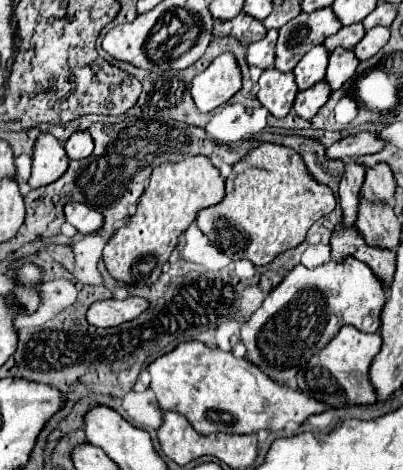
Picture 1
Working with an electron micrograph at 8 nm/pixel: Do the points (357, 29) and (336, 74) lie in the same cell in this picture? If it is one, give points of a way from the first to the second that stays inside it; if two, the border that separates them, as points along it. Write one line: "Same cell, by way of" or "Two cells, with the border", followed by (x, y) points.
Two cells, with the border (330, 53), (333, 52), (335, 48), (338, 47), (353, 49)

